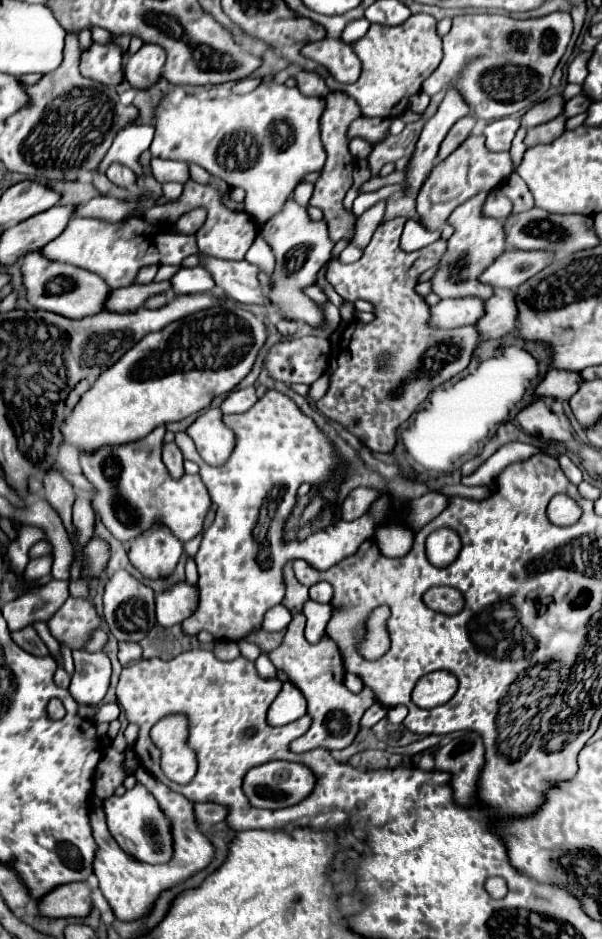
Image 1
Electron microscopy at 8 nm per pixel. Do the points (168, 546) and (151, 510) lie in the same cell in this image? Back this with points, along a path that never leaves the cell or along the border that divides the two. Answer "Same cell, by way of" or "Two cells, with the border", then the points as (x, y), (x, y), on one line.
Two cells, with the border (128, 545), (156, 524), (166, 526), (183, 544)

